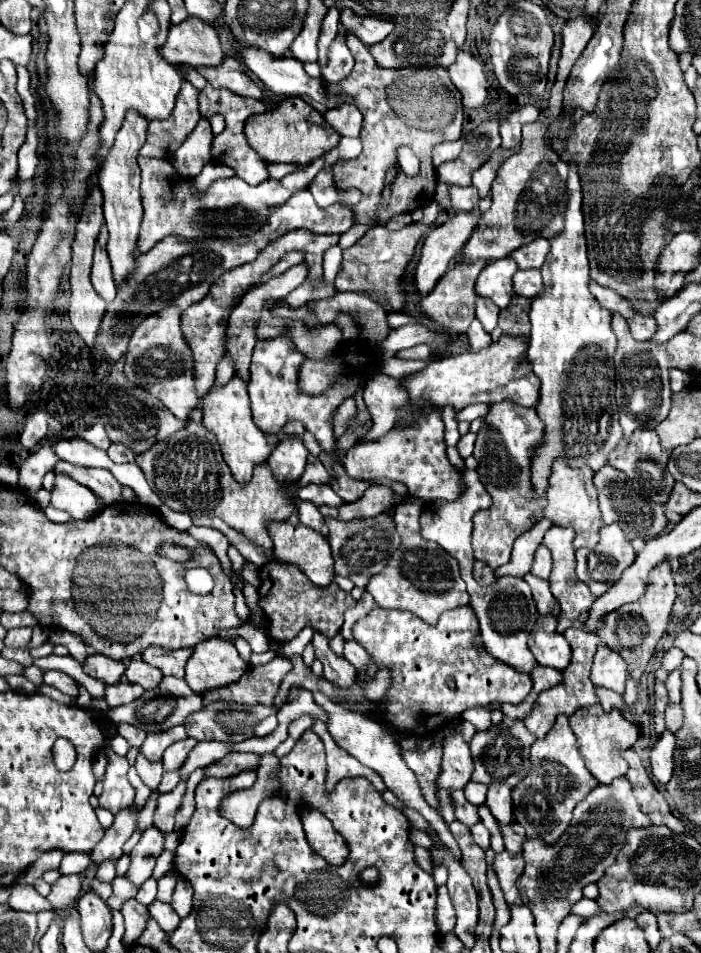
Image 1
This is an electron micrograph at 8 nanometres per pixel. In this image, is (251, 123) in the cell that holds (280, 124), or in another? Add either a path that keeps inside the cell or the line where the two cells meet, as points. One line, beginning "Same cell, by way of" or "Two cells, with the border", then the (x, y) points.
Same cell, by way of (265, 124)

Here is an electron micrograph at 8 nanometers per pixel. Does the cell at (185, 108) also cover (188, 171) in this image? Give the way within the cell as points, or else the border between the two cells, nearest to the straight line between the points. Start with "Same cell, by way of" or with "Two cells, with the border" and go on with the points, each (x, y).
Two cells, with the border (170, 160), (173, 159), (176, 150), (184, 143), (184, 140), (192, 133), (192, 130), (194, 130), (196, 124), (200, 121), (201, 117)

